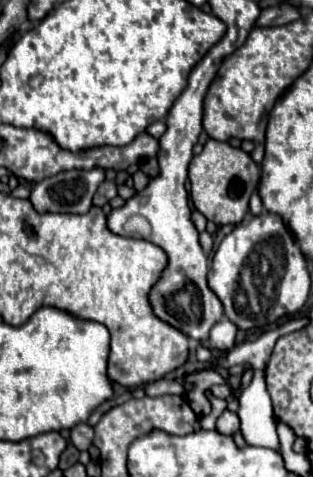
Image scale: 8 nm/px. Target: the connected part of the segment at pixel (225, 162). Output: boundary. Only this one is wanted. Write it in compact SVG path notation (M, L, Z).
M207 140L203 152L193 156L189 164L189 180L193 206L207 220L215 222L217 226L225 224L237 226L249 212L249 198L259 184L259 166L241 148L233 148L227 142L219 140Z

